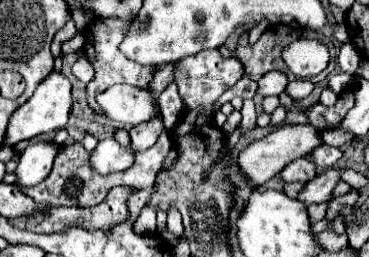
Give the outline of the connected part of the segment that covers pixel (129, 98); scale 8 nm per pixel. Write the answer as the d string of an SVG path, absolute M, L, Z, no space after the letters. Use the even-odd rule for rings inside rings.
M115 84L113 88L107 88L97 96L97 102L111 120L125 122L129 126L149 122L149 118L157 114L157 100L153 94L129 84Z

